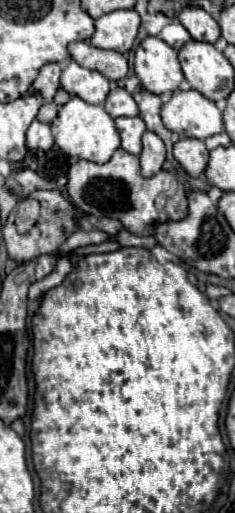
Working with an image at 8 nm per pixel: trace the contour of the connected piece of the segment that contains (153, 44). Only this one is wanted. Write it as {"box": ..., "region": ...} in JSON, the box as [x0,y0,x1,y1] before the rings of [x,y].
{"box":[133,36,183,94],"region":[[[147,36],[135,50],[133,68],[141,86],[153,94],[173,92],[183,80],[177,52],[157,36]]]}

